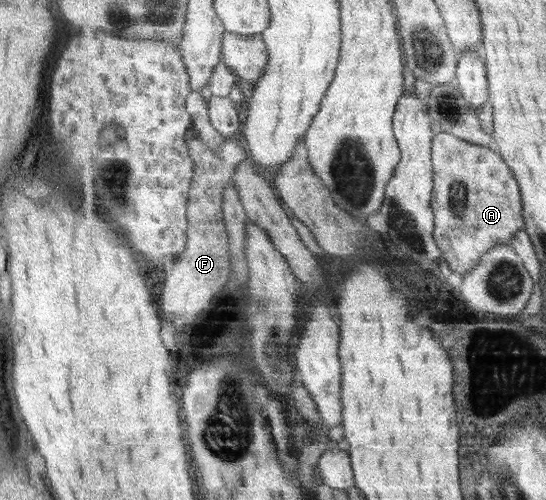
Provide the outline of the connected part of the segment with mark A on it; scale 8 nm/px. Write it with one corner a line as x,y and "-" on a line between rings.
444,131
433,138
433,169
434,236
449,268
464,277
484,254
497,244
509,244
525,228
521,187
503,156

